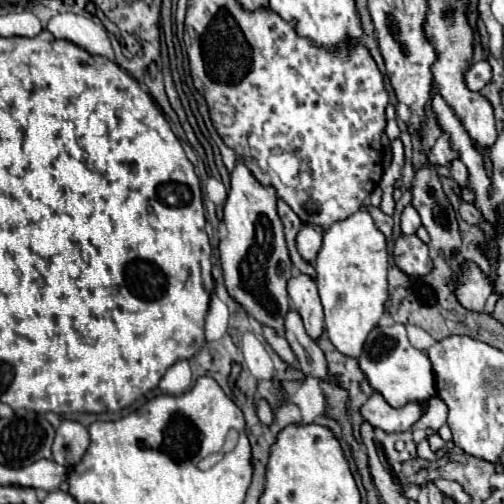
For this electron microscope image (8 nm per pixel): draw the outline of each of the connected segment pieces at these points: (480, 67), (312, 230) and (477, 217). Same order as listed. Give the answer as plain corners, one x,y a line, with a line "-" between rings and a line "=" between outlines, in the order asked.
487,59
475,63
469,71
467,71
467,85
473,91
481,91
487,83
491,81
491,65
487,63
=
301,221
301,229
297,233
297,249
309,263
313,263
313,253
317,253
317,245
321,245
321,233
323,229
319,225
=
461,199
461,205
459,205
459,215
467,223
475,223
475,225
481,223
481,213
477,213
477,207
473,203
463,201
463,199

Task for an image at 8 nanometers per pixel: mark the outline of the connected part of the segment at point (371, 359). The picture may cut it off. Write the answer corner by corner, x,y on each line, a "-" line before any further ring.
395,323
391,327
375,327
365,341
359,365
371,387
381,393
391,407
403,407
409,401
429,399
435,393
435,377
429,357
425,351
419,351
409,343
405,325

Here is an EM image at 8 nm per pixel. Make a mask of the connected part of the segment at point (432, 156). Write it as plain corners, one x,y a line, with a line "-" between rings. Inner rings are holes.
445,133
439,135
437,143
433,145
433,149
431,149
431,153
429,153
429,161
449,167
449,163
451,163
455,157
457,157
457,151
451,149
451,145
449,145
449,135
445,135

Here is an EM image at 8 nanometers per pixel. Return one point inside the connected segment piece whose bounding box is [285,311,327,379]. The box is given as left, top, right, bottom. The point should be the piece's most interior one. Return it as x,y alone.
310,357

